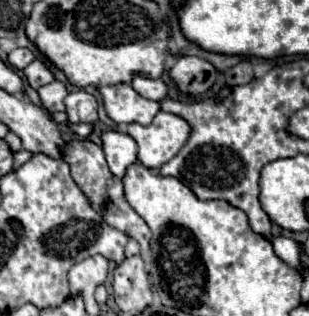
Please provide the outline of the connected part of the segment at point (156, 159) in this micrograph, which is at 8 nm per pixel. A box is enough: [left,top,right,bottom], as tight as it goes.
[126,111,190,171]

